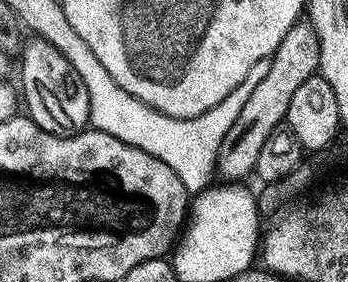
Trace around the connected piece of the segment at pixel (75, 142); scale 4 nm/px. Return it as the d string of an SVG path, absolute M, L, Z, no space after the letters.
M42 128L37 132L37 174L55 172L65 178L83 178L87 172L99 168L113 170L129 190L145 192L145 196L149 196L157 206L155 232L175 230L177 232L171 232L171 239L178 239L191 208L191 193L183 186L179 174L175 174L175 170L167 166L167 162L147 154L141 148L133 148L106 132L86 130L74 132L71 136L56 136Z

